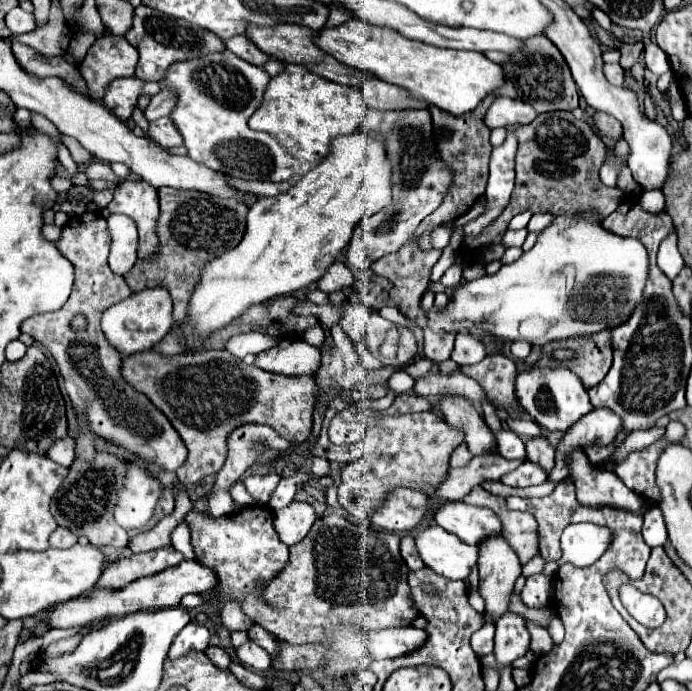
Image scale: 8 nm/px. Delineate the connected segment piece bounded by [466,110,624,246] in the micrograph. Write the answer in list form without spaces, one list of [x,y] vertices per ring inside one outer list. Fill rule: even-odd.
[[[558,110],[558,112],[538,114],[534,122],[530,122],[528,126],[514,128],[514,134],[518,138],[516,188],[512,192],[510,204],[500,214],[500,218],[486,228],[482,236],[468,238],[466,240],[468,246],[490,246],[492,242],[496,242],[498,234],[506,232],[508,222],[524,210],[530,210],[534,214],[582,212],[588,218],[604,220],[624,200],[624,194],[620,190],[606,188],[598,178],[598,170],[604,164],[606,144],[600,140],[600,136],[594,132],[592,126],[588,126],[584,120],[574,118],[572,112]]]

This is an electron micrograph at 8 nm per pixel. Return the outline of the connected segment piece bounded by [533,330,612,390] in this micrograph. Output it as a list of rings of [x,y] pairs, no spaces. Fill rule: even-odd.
[[[610,330],[600,334],[592,334],[588,338],[568,338],[560,342],[550,342],[542,347],[541,358],[534,364],[535,368],[556,368],[565,366],[570,368],[586,386],[586,390],[594,388],[602,382],[612,366],[612,340]],[[558,348],[568,348],[576,352],[576,360],[556,362],[552,359]]]

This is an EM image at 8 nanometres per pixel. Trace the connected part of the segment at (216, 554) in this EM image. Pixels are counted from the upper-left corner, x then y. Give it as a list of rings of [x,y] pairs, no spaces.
[[[242,508],[234,514],[212,518],[204,512],[192,510],[184,516],[190,524],[190,542],[197,560],[208,564],[218,574],[218,604],[222,606],[230,596],[242,602],[246,592],[262,588],[276,572],[288,562],[288,546],[280,542],[272,524],[272,512],[268,508]]]

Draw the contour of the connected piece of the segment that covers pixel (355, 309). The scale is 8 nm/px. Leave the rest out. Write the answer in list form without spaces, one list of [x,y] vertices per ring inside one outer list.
[[[344,302],[342,308],[344,308],[342,322],[340,322],[342,332],[350,338],[352,344],[364,342],[364,328],[370,318],[370,308],[366,308],[362,302],[356,302],[356,304]]]

